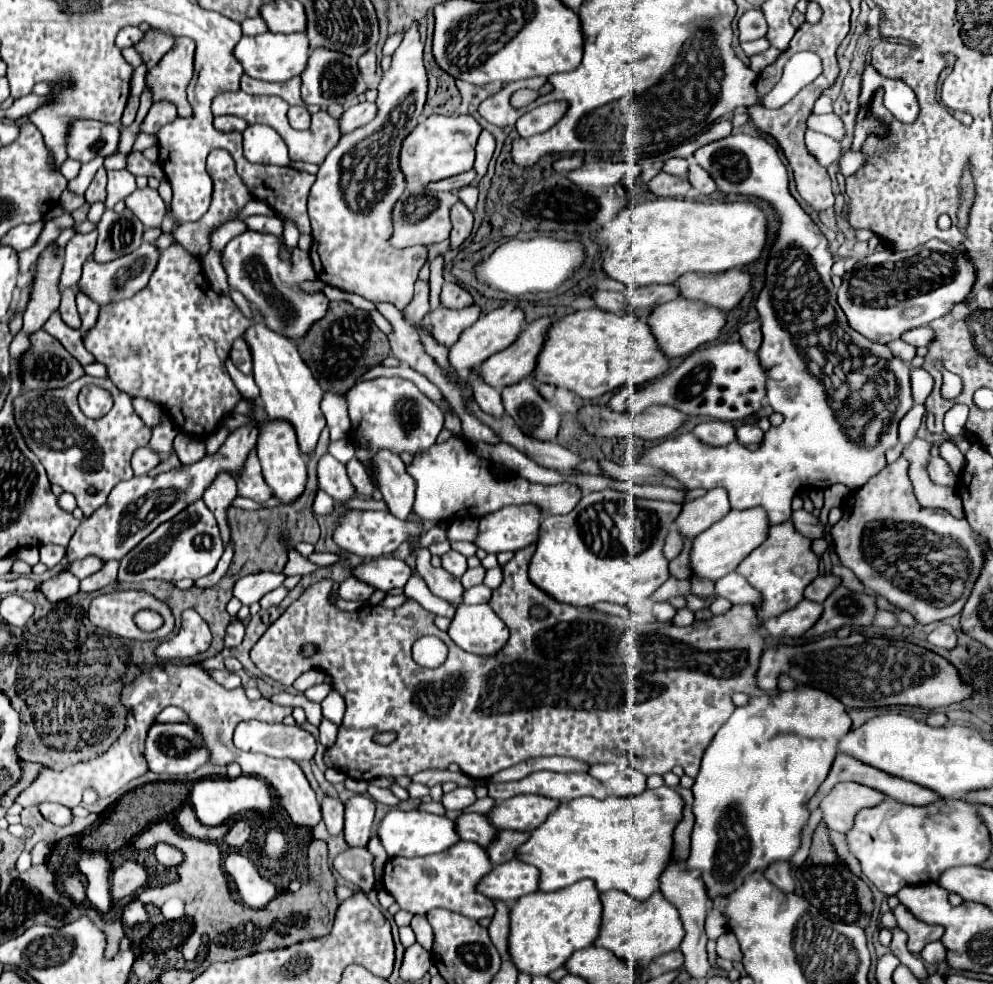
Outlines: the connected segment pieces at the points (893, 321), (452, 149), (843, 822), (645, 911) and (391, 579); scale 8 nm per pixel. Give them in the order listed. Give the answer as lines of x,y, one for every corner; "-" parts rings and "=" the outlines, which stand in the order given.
932,239
912,251
886,249
860,259
842,279
838,305
852,329
870,341
888,343
907,330
928,325
964,301
974,283
972,277
974,269
962,251
=
430,115
428,119
420,121
404,139
400,149
400,171
404,171
406,183
428,185
430,181
440,181
472,169
474,145
480,131
482,127
472,115
=
836,783
836,787
832,787
832,791
820,803
822,823
826,823
828,829
846,833
848,829
852,829
854,815
860,809
874,807
884,799
884,793
864,787
860,783
=
608,891
600,895
604,915
602,915
602,931
596,939
596,947
610,949
616,957
628,961
630,967
642,967
644,963
652,961
654,957
678,949
684,929
678,917
676,907
664,899
660,891
652,893
648,901
636,901
624,891
=
380,557
366,561
358,567
350,569
350,575
360,579
362,583
372,585
374,589
380,591
390,591
392,587
404,587
406,581
410,579
412,571
410,567
394,557

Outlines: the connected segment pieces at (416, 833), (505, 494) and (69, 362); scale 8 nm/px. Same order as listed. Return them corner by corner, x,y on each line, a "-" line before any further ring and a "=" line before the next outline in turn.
400,809
388,811
376,829
376,837
384,845
388,857
412,857
412,855
424,857
424,855
440,853
460,841
454,831
454,821
440,815
416,811
416,809
414,811
400,811
=
450,437
444,443
434,443
428,451
416,453
412,463
406,465
406,471
416,481
416,503
412,511
422,521
446,521
458,515
470,515
470,517
484,517
492,511
498,511
506,505
536,505
546,515
564,515
572,511
582,491
574,483
556,483
556,485
540,485
530,483
528,479
506,473
506,471
494,471
492,463
488,459
476,455
472,451
472,443
464,437
=
44,329
36,331
30,341
32,347
22,361
26,389
58,389
84,375
82,365

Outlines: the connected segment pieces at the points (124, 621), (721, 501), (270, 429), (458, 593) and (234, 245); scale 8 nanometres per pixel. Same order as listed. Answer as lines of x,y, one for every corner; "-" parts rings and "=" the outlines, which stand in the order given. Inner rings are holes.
118,591
118,593
106,593
106,595
98,595
92,603
90,603
90,609
88,609
88,619
104,629
110,635
117,635
119,637
128,637
128,639
158,639
172,633
172,627
175,627
175,618
172,617
170,609
166,607
166,603
162,601
156,601
152,595
148,593
142,593
142,591
-
142,609
150,609
150,611
156,611
158,615
162,615
164,619
164,625
158,627
156,631
142,631
136,623
134,623
134,615
=
710,489
704,497
692,499
684,503
680,515
676,517
674,525
682,539
696,539
702,531
712,527
730,511
728,495
724,489
=
268,421
258,423
258,457
262,463
262,475
268,487
272,489
272,497
278,499
282,505
294,503
306,487
306,461
298,449
296,433
292,431
292,425
286,421
=
428,549
416,551
416,571
418,571
418,575
426,581
428,589
430,589
436,597
448,601
448,603
454,605
454,607
460,607
460,605
462,605
462,595
464,595
466,589
462,587
460,579
456,579
456,577
450,575
448,571
444,571
444,569
434,569
434,567
430,565
430,557
432,557
432,555
430,555
=
244,231
224,247
222,265
228,275
228,285
240,291
250,305
260,307
260,311
266,317
264,323
272,327
272,331
282,333
296,341
300,335
304,335
310,329
310,325
316,319
324,317
328,309
328,299
324,293
306,295
298,289
298,283
316,279
310,255
306,251
300,251
298,247
292,249
292,263
280,261
278,251
280,251
280,243
274,235

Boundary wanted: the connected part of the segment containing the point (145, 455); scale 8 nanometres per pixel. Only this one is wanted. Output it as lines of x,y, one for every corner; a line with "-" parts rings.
140,447
132,455
132,471
134,475
146,475
160,463
160,455
148,447

